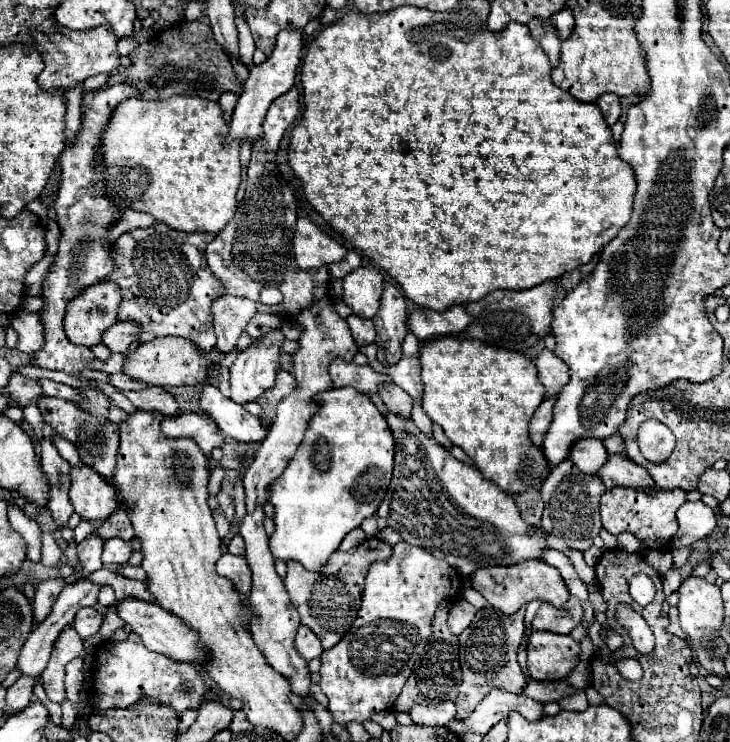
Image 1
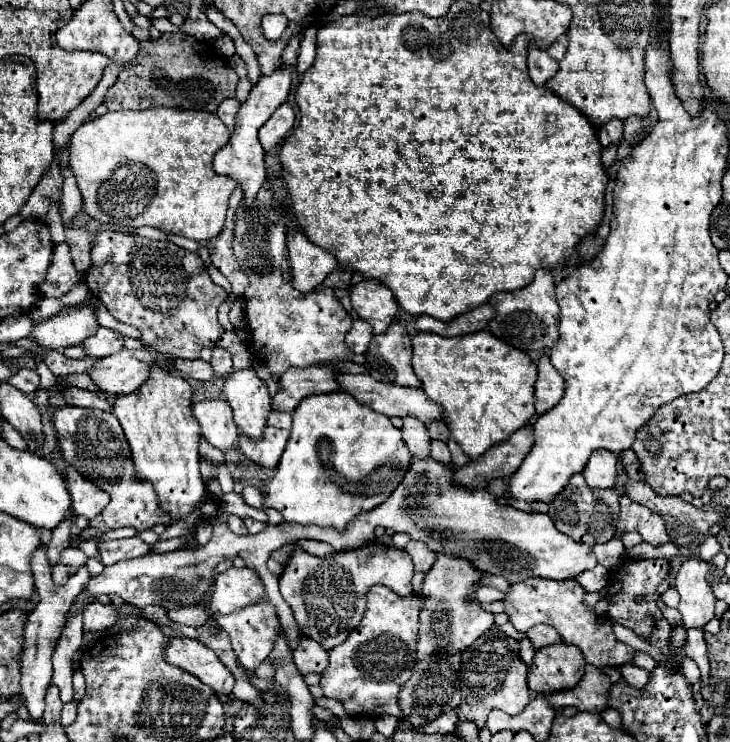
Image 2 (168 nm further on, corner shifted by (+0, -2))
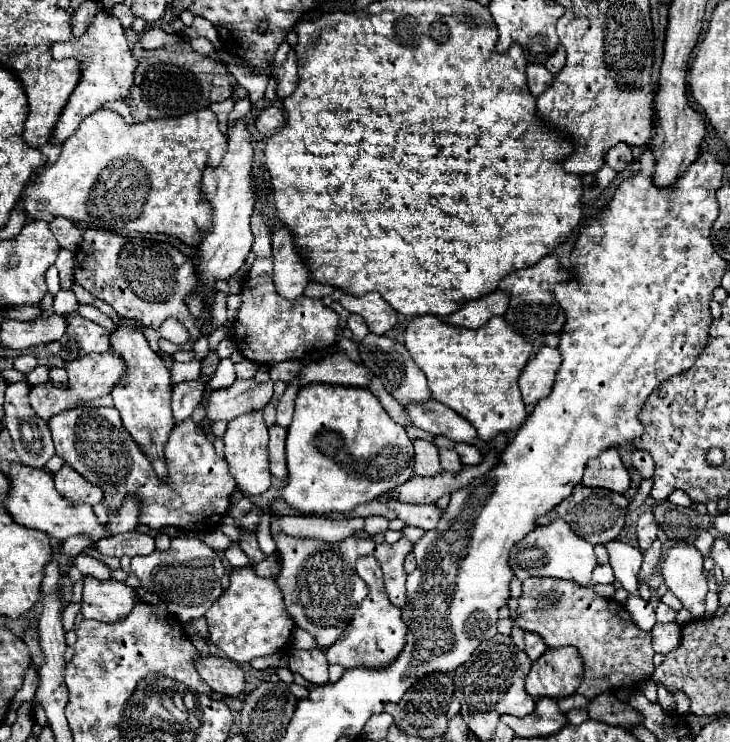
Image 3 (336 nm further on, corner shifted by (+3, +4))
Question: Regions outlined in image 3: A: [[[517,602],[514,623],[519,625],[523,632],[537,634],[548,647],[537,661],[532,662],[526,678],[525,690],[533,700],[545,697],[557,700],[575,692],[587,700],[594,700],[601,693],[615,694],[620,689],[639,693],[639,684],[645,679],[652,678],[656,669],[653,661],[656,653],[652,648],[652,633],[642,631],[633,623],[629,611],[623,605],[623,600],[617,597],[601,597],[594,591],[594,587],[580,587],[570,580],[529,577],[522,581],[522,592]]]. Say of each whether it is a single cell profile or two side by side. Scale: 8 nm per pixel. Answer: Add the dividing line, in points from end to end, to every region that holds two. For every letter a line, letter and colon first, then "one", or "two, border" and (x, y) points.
A: two, border (548, 648), (570, 645), (577, 651), (582, 662), (583, 678), (576, 691)

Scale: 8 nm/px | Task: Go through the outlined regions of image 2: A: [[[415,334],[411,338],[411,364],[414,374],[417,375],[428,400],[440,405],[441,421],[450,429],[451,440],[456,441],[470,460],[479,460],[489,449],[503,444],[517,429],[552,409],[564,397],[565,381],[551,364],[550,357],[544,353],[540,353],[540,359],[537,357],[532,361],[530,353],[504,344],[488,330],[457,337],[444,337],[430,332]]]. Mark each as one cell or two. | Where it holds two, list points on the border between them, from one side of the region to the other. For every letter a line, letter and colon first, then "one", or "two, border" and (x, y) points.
A: two, border (536, 359), (537, 377), (533, 387), (536, 415)

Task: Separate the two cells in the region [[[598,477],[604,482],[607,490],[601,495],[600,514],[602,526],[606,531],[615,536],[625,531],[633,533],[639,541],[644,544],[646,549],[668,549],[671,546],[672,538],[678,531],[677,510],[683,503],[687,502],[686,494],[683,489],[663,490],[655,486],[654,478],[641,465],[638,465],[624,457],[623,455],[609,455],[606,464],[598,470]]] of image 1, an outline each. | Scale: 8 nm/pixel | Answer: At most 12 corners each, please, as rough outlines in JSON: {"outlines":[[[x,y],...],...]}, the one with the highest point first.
{"outlines":[[[609,455],[598,470],[607,490],[653,492],[654,478],[623,455]],[[613,487],[601,495],[602,526],[668,549],[683,489]]]}

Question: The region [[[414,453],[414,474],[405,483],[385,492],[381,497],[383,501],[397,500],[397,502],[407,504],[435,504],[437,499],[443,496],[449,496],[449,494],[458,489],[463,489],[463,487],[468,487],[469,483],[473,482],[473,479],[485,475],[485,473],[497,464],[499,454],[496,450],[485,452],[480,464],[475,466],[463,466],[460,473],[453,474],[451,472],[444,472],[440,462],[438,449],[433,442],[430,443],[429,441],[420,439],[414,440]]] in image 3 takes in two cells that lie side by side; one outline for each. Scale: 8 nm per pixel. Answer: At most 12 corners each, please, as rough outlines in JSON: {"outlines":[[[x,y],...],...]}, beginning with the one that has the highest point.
{"outlines":[[[414,440],[414,474],[444,472],[433,442]],[[496,450],[457,474],[413,474],[385,492],[383,501],[435,504],[468,487],[497,464]]]}

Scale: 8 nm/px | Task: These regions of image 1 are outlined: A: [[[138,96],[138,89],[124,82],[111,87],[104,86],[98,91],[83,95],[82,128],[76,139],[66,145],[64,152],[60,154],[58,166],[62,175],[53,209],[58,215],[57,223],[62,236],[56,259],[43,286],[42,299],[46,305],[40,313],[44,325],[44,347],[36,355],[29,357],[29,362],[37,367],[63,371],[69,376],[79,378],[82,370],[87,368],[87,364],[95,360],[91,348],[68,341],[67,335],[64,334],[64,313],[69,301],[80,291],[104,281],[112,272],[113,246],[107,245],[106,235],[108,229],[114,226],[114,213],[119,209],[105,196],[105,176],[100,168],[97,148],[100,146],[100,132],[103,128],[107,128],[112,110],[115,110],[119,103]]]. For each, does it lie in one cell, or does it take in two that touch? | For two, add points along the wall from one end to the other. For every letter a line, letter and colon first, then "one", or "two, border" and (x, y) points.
A: one

